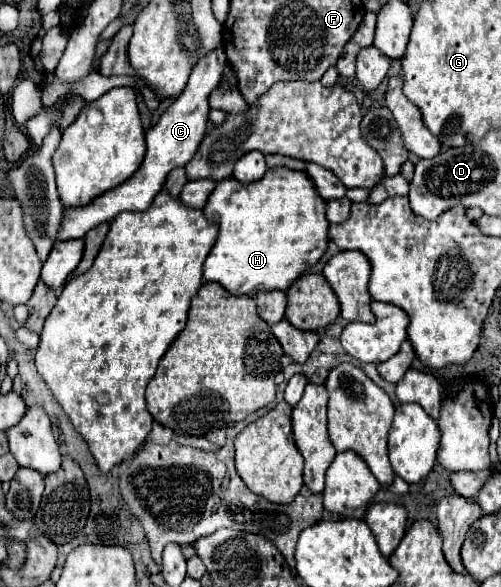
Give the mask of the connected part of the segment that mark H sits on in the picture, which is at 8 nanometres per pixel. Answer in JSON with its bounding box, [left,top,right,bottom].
[203,167,329,295]

